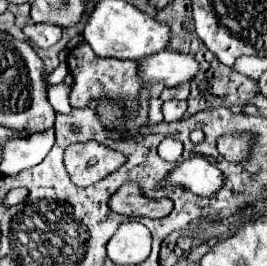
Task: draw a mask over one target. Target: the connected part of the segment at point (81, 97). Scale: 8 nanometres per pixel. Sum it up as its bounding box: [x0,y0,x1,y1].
[68,42,142,108]

